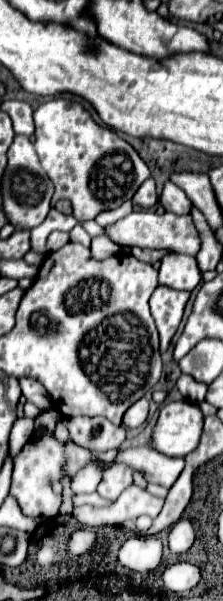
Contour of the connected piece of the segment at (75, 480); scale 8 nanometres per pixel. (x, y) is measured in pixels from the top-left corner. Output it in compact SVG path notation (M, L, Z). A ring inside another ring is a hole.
M88 462L72 476L72 492L74 494L92 494L102 480L102 464Z

